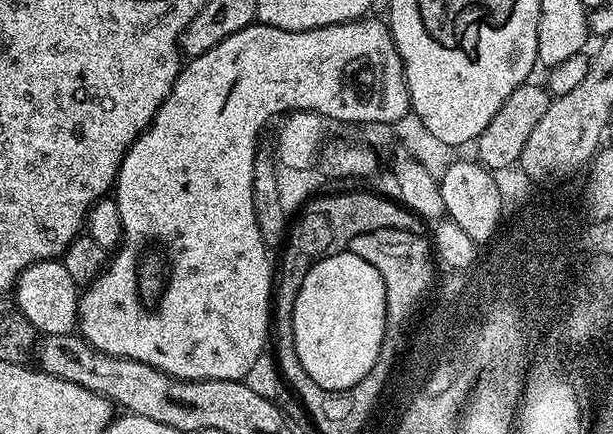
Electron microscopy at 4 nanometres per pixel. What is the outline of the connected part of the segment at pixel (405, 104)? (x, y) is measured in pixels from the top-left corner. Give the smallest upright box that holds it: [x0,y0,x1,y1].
[77,17,410,380]

